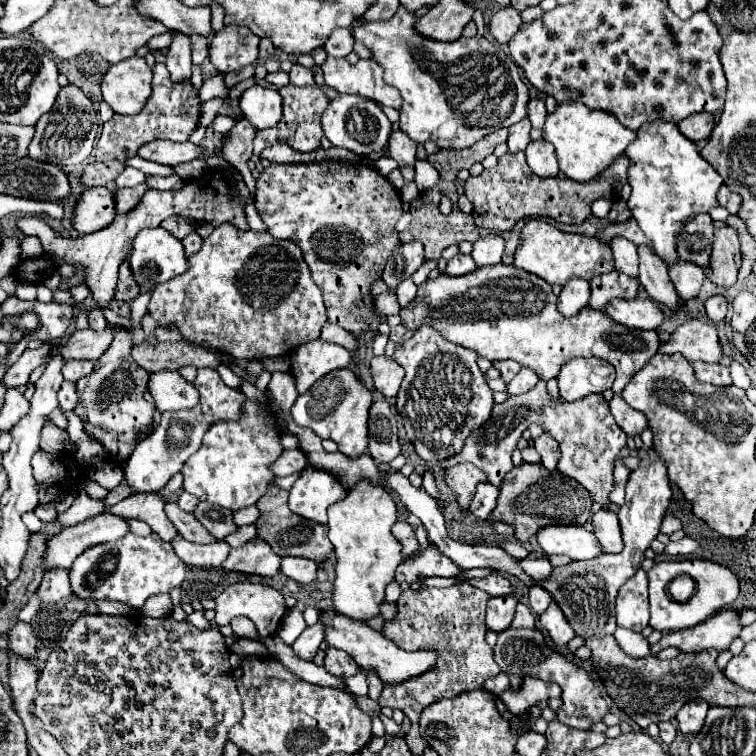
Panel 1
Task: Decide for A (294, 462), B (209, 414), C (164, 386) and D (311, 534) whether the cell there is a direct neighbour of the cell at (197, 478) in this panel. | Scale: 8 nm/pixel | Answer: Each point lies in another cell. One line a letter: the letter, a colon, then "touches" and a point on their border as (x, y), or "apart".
A: touches (274, 461)
B: touches (210, 428)
C: apart
D: touches (265, 491)

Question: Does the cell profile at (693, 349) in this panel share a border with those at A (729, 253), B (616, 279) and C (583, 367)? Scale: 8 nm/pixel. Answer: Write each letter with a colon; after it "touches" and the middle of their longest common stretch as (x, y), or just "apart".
A: apart
B: apart
C: apart

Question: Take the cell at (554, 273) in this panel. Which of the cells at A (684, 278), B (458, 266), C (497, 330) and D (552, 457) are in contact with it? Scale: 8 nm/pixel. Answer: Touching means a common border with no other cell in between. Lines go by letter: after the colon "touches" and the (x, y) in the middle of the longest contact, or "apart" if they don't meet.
A: apart
B: apart
C: touches (532, 273)
D: apart

